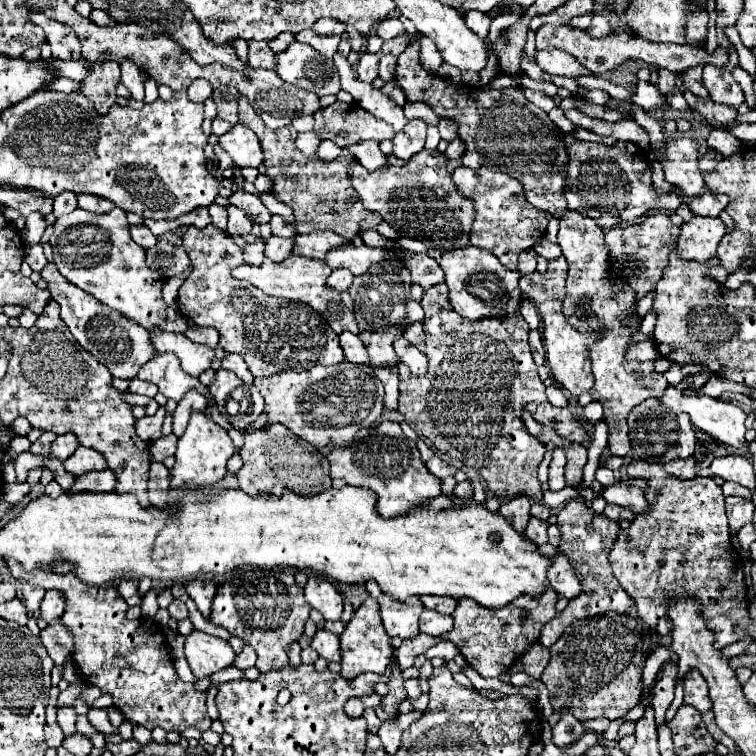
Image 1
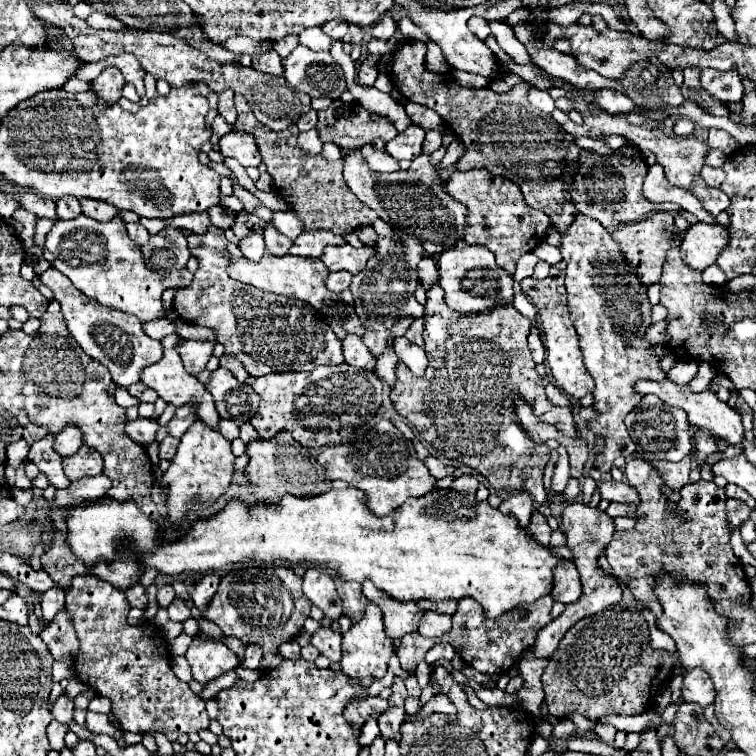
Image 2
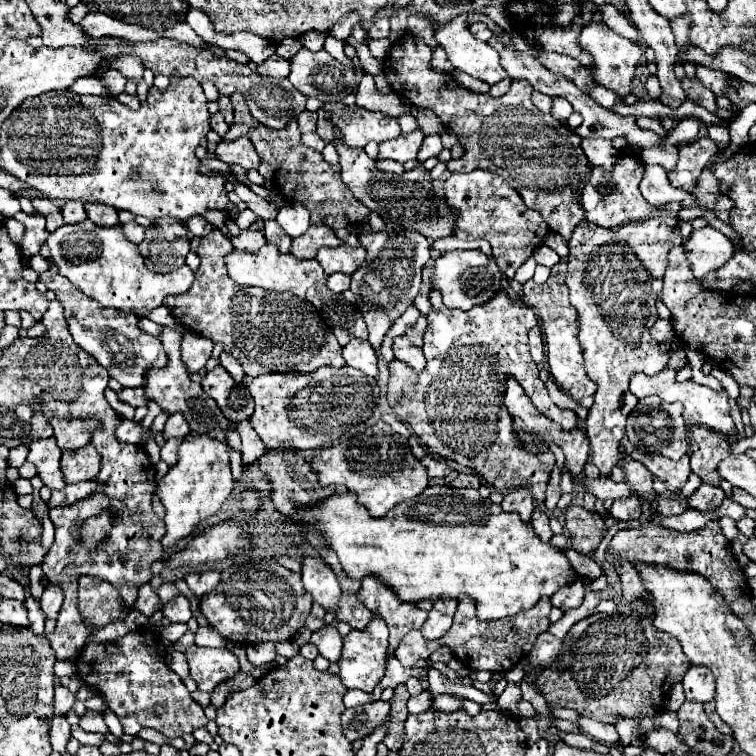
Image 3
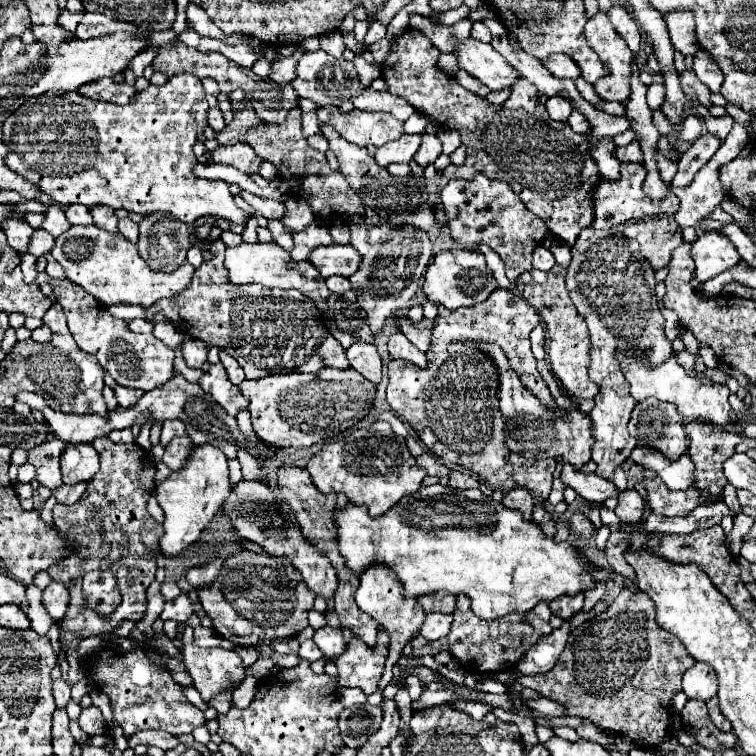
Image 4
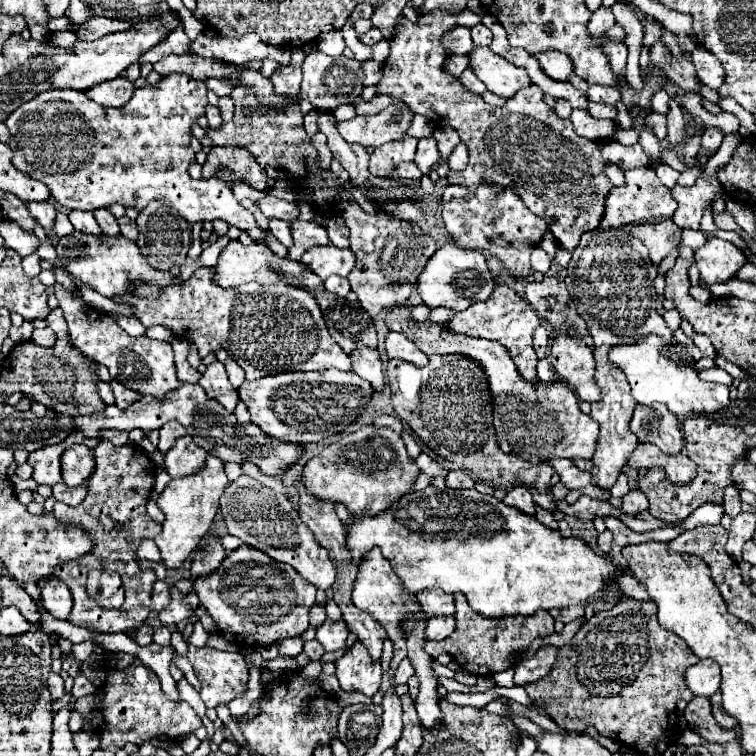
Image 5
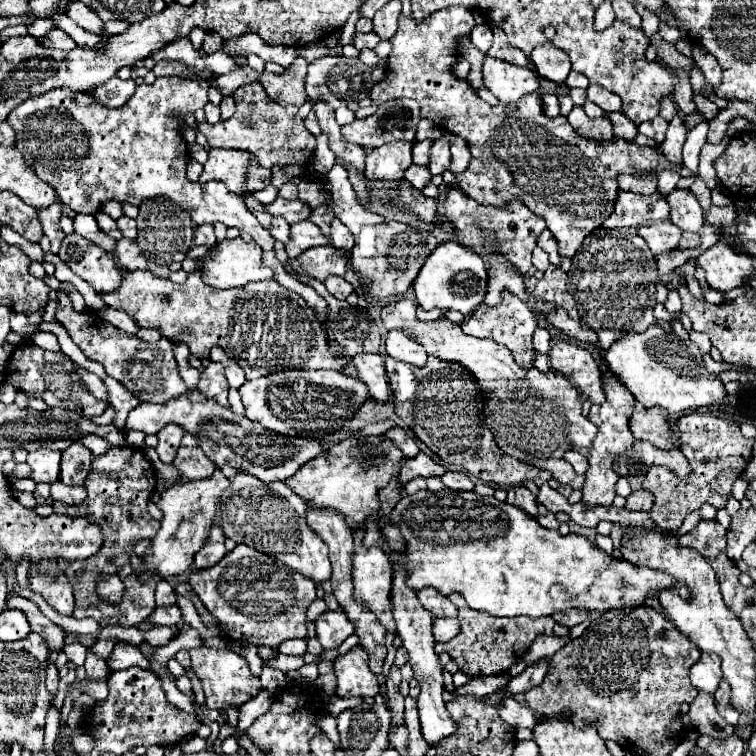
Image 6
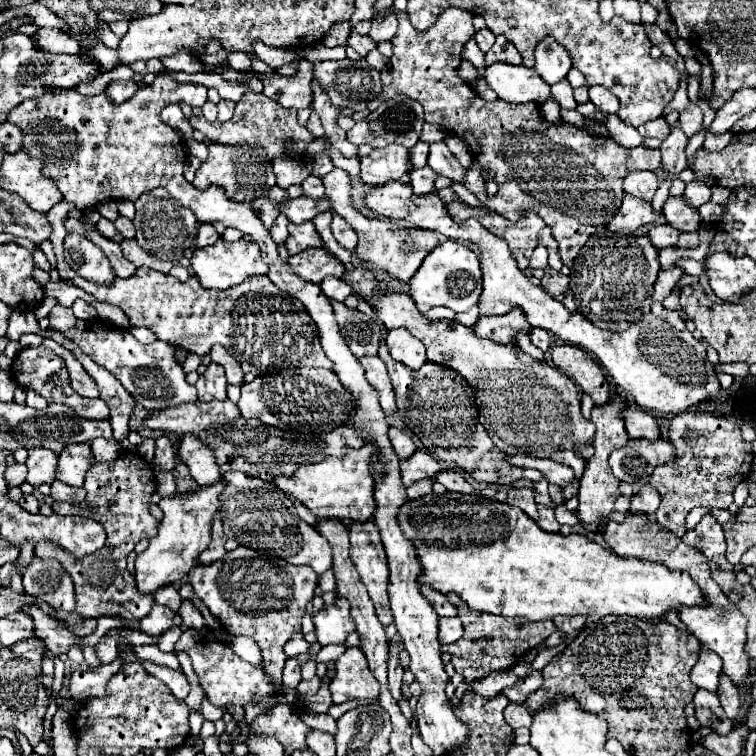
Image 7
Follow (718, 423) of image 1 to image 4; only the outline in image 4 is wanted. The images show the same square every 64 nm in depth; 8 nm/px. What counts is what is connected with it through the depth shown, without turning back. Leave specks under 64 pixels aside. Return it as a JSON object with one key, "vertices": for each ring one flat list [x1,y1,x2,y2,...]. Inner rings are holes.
{"vertices":[[616,352,616,358,620,360,626,380,630,384,630,394,634,400,642,402,650,396,670,402,676,406,676,410,686,418,686,420,706,420,714,426,726,426,728,424,728,412,730,412,730,390,724,384,702,384,696,378,690,378,686,370,676,362,676,356,670,356,664,364,660,366,650,366,646,354,642,354,640,360,632,358,632,352]]}

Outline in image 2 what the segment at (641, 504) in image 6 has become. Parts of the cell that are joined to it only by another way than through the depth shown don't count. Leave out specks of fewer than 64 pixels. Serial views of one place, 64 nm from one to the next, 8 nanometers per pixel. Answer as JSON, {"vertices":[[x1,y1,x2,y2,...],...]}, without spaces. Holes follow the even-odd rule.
{"vertices":[[612,502,612,504,608,506,606,514,610,514,610,518,618,518,618,516,636,518,636,508,632,508,632,504,618,504,618,502]]}

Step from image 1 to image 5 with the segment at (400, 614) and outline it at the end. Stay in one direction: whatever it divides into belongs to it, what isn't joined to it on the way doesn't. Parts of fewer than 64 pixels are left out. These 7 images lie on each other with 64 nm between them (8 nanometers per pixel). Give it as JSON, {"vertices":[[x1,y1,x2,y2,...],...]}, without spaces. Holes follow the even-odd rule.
{"vertices":[[372,548,358,564,358,574,356,574,354,590,352,590,352,602,356,608,372,614,386,630,388,638,394,642,394,658,390,662,390,676,392,676,398,664,407,657,407,646,404,642,404,632,400,630,400,620,410,614,420,614,422,610,420,610,420,604,414,600,414,596,406,592,404,584,400,582,400,578,396,576,388,560,382,556,380,548]]}

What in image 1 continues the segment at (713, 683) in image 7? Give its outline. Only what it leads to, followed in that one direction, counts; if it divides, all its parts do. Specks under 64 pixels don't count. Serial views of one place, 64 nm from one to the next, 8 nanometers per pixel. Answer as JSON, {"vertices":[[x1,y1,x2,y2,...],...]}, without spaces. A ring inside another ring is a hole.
{"vertices":[[690,670,684,678,684,702,700,712,708,712,712,708,706,680,698,670]]}

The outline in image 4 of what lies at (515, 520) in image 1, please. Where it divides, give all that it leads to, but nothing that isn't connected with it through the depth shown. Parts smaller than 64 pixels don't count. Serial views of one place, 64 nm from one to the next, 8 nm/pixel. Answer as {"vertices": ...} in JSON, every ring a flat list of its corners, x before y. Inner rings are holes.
{"vertices":[[514,488,514,490,510,490,510,492,504,496,502,504,504,504,506,508,520,510,520,512,524,514,524,518,526,518,526,520,530,520,530,518,532,518,534,500,532,500,530,492,528,492,528,490,524,490,524,488]]}

